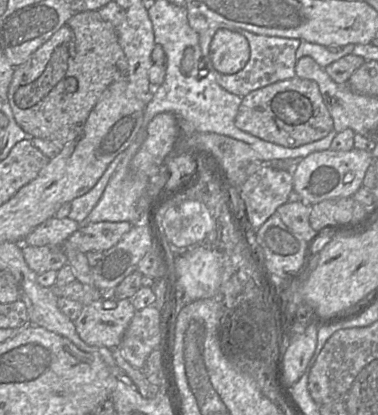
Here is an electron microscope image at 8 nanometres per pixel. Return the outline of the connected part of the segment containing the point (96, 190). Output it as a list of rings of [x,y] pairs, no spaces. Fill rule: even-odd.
[[[123,153],[117,155],[116,158],[108,165],[107,169],[93,188],[90,189],[86,194],[77,197],[70,202],[71,210],[68,215],[69,219],[80,223],[89,215],[89,213],[100,200],[104,189],[106,188],[111,176],[116,171],[122,159]]]

